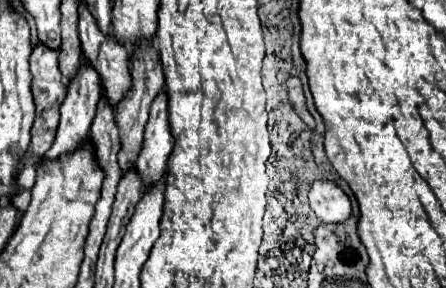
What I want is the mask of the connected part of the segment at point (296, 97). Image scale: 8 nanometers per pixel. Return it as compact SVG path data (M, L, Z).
M297 76L289 78L289 80L287 80L287 88L289 88L289 98L291 98L293 108L297 110L297 114L303 118L303 122L305 122L309 128L315 128L315 120L313 120L313 116L309 114L307 104L305 104L305 94L303 94L301 80L299 80Z

